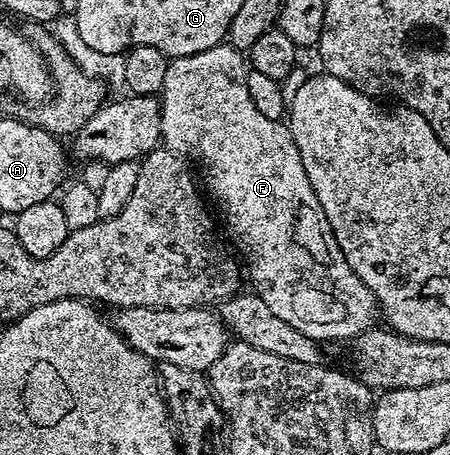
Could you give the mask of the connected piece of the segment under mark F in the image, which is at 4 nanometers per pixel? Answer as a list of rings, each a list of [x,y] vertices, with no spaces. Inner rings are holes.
[[[227,42],[215,44],[213,48],[203,48],[198,54],[169,59],[166,66],[166,82],[158,93],[160,113],[162,114],[162,134],[160,138],[163,147],[169,148],[171,152],[187,158],[193,165],[196,163],[200,167],[201,177],[199,176],[199,179],[202,184],[202,179],[204,179],[209,194],[216,199],[217,206],[225,212],[224,220],[228,223],[229,230],[236,235],[237,246],[244,251],[245,261],[243,260],[243,263],[246,265],[247,279],[248,276],[252,279],[253,285],[251,284],[251,287],[256,295],[262,298],[262,302],[266,302],[266,306],[270,306],[270,310],[274,310],[274,314],[278,314],[278,318],[290,322],[290,326],[294,326],[294,330],[302,330],[302,334],[306,334],[306,338],[317,342],[325,342],[324,340],[349,341],[377,323],[378,305],[376,296],[362,282],[362,278],[358,278],[358,274],[354,274],[350,262],[346,262],[346,258],[338,246],[338,238],[334,238],[334,230],[330,230],[330,222],[322,210],[322,202],[318,202],[318,194],[314,194],[314,186],[310,186],[310,178],[306,178],[306,166],[302,166],[302,154],[294,142],[287,123],[274,118],[266,118],[266,114],[261,114],[258,106],[254,106],[253,100],[250,99],[250,90],[246,90],[246,78],[249,71],[245,53],[239,52],[237,48],[232,47]]]

